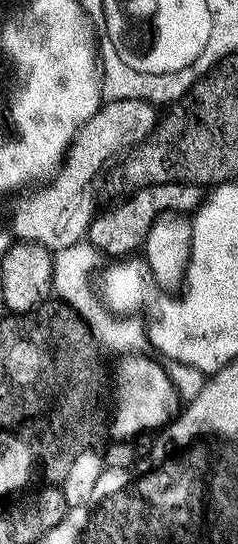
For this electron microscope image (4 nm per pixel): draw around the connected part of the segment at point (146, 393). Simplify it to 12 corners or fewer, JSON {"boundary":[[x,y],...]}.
{"boundary":[[127,353],[112,378],[122,440],[165,427],[180,410],[157,357]]}

